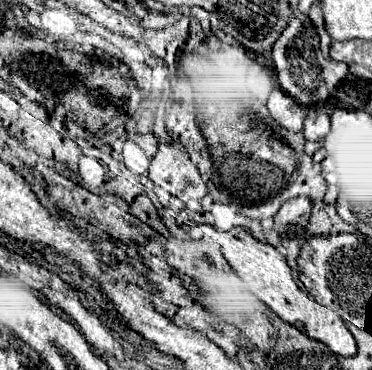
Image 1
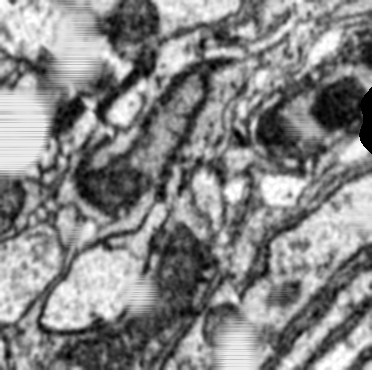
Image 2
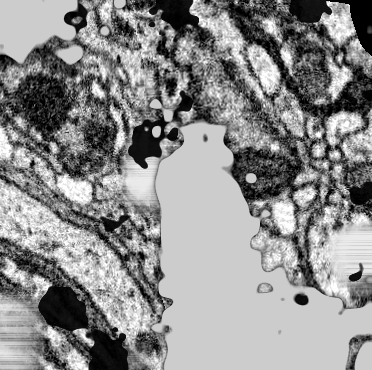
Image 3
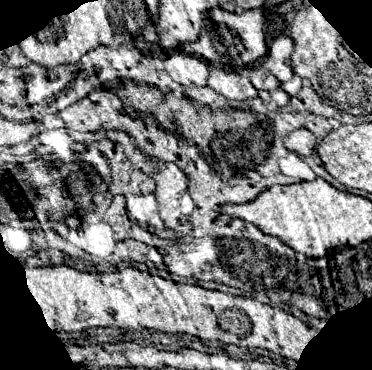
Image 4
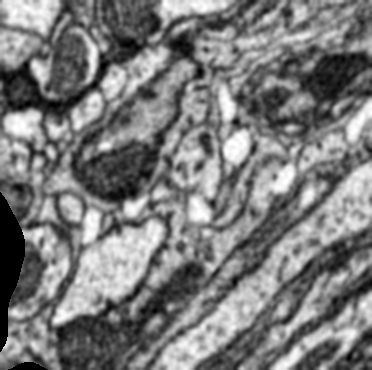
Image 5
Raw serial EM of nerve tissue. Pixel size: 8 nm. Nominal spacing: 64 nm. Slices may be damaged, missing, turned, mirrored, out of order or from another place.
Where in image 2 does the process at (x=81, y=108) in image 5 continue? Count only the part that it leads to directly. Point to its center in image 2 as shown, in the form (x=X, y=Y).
(x=73, y=139)

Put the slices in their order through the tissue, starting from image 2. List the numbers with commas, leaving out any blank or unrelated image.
2, 4, 3, 5, 1

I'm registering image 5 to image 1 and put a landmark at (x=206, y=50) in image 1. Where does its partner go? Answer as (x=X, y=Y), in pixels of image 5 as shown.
(x=165, y=55)

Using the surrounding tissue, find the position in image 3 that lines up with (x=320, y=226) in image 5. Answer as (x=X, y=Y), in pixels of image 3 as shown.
(x=48, y=233)

